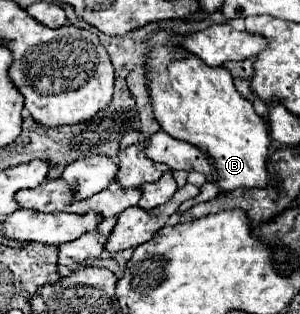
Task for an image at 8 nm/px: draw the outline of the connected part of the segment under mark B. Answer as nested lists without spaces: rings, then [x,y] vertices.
[[[170,31],[152,33],[146,53],[146,63],[152,69],[152,105],[160,127],[170,137],[202,149],[202,153],[212,159],[212,177],[222,191],[272,185],[272,175],[266,169],[270,149],[268,123],[258,117],[252,103],[236,91],[228,69],[208,67],[188,53],[180,61],[172,59],[170,53],[182,47],[172,45],[170,37]]]

